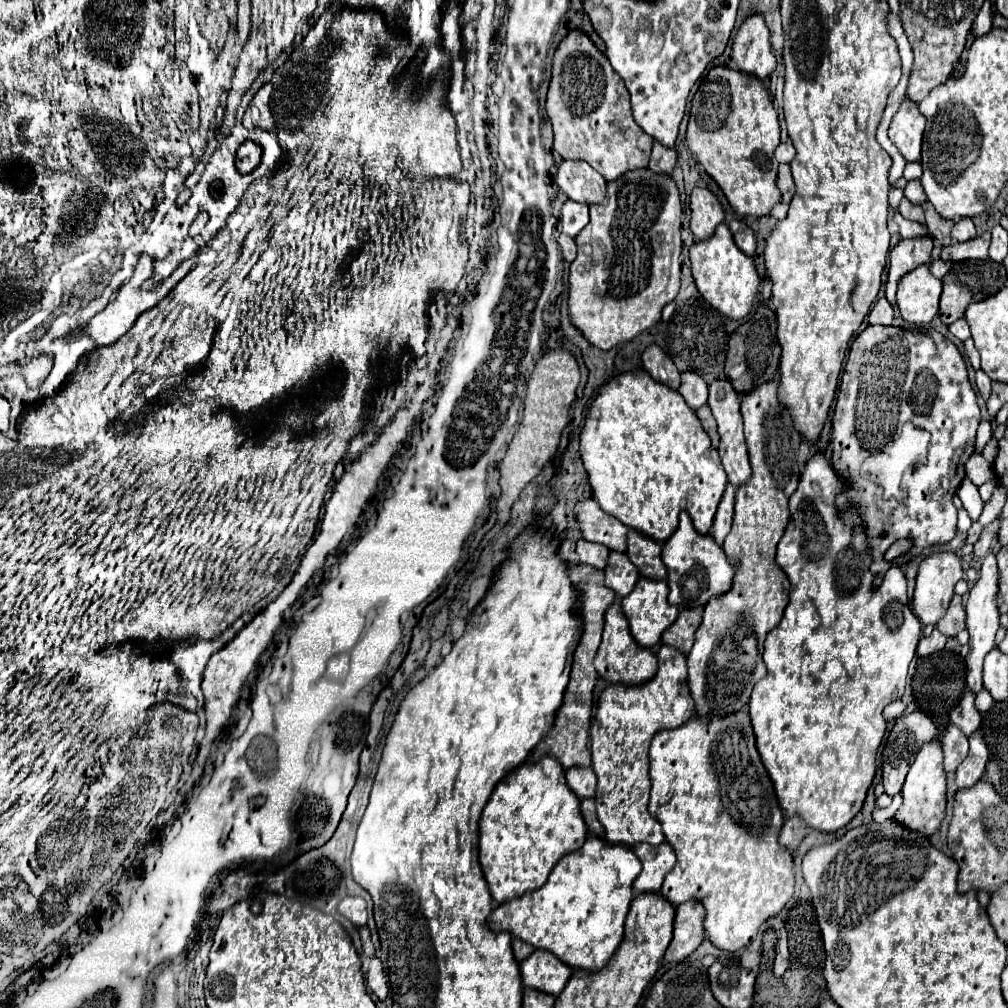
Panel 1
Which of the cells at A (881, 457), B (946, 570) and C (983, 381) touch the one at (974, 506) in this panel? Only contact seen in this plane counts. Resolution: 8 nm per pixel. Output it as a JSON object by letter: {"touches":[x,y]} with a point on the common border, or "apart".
{"A":{"touches":[960,485]},"B":"apart","C":"apart"}

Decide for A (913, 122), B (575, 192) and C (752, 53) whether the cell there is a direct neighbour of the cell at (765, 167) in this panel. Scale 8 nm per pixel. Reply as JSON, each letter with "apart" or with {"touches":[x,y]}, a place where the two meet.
{"A":"apart","B":"apart","C":{"touches":[751,75]}}

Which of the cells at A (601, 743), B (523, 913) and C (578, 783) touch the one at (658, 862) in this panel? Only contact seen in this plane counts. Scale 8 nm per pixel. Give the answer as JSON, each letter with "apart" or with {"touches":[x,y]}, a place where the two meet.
{"A":{"touches":[649,843]},"B":{"touches":[638,873]},"C":"apart"}

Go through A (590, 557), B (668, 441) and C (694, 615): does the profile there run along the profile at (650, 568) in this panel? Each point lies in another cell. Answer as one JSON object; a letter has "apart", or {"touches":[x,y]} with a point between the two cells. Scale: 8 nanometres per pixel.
{"A":"apart","B":{"touches":[646,535]},"C":"apart"}

